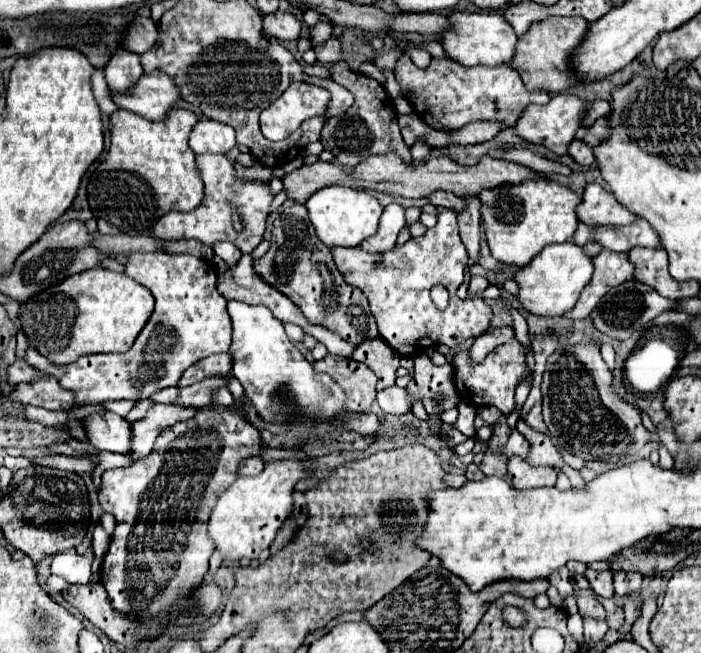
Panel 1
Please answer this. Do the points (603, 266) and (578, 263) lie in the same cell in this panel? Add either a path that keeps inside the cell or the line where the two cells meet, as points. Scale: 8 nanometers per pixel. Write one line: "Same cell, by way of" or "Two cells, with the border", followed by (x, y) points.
Two cells, with the border (566, 314), (576, 306), (584, 287), (587, 287), (588, 283), (592, 280), (592, 275), (594, 274), (593, 258)

